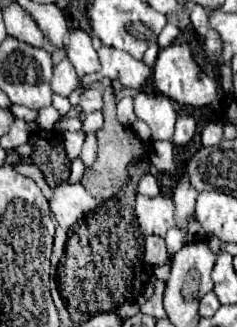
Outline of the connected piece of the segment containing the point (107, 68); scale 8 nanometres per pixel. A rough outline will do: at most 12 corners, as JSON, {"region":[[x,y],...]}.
{"region":[[100,47],[102,67],[80,80],[83,90],[102,77],[140,89],[152,67],[126,51]]}

